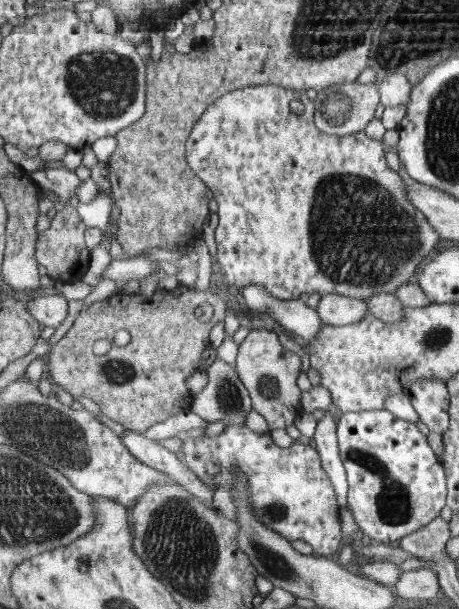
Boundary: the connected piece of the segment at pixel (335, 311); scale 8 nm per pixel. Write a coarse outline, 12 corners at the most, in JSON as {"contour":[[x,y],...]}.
{"contour":[[341,294],[321,297],[324,324],[357,324],[370,312],[366,301]]}

